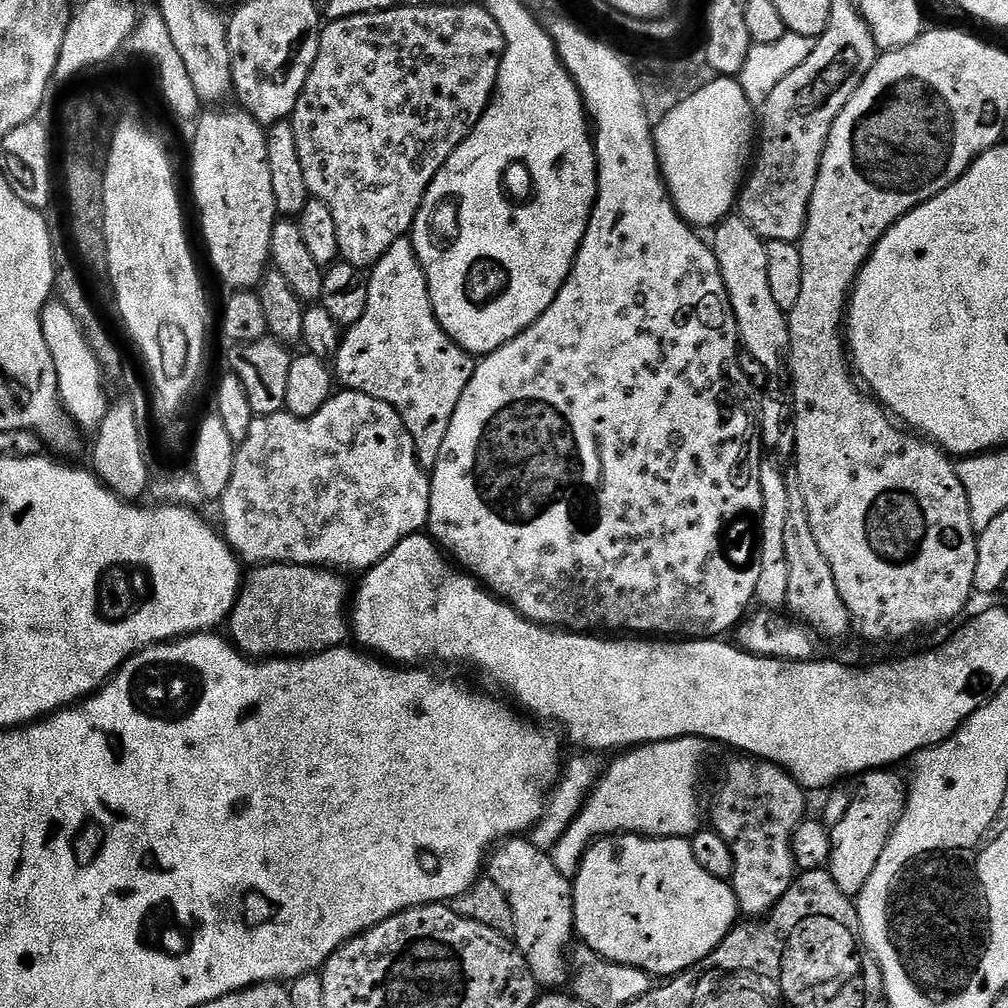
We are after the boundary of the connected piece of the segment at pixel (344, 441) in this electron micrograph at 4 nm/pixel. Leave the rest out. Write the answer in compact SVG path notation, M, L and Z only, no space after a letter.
M337 391L317 412L310 417L293 416L287 410L279 410L273 416L257 415L250 426L250 434L240 443L234 458L234 472L230 474L230 484L218 501L220 516L224 519L222 535L232 551L245 561L306 564L309 566L331 566L336 570L360 568L367 570L379 562L383 556L394 551L407 536L417 535L428 523L430 510L430 490L432 481L429 473L420 465L416 457L416 443L410 430L402 422L398 410L386 402L361 392Z

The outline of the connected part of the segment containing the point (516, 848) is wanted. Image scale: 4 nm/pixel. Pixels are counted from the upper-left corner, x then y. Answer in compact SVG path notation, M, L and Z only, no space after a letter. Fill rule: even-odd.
M508 838L495 845L494 851L486 860L487 879L493 880L506 894L510 902L510 910L514 914L514 926L511 935L522 958L530 966L537 985L552 990L555 984L567 985L570 980L570 960L568 943L574 940L576 919L574 918L574 898L572 897L572 880L556 864L555 859L547 851L532 844L528 838Z

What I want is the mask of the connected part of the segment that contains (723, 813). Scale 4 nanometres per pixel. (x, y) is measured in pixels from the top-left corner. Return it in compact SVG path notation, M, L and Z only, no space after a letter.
M740 758L732 760L716 776L716 785L712 788L712 801L706 804L706 816L710 819L711 827L715 828L732 851L734 866L730 883L736 901L740 903L740 912L748 918L760 918L772 911L782 894L787 890L798 875L796 859L792 853L792 835L805 819L804 796L805 789L800 787L789 772L784 771L779 764L769 764L759 758Z

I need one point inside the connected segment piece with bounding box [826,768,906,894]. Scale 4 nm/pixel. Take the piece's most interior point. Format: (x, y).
(859, 837)

